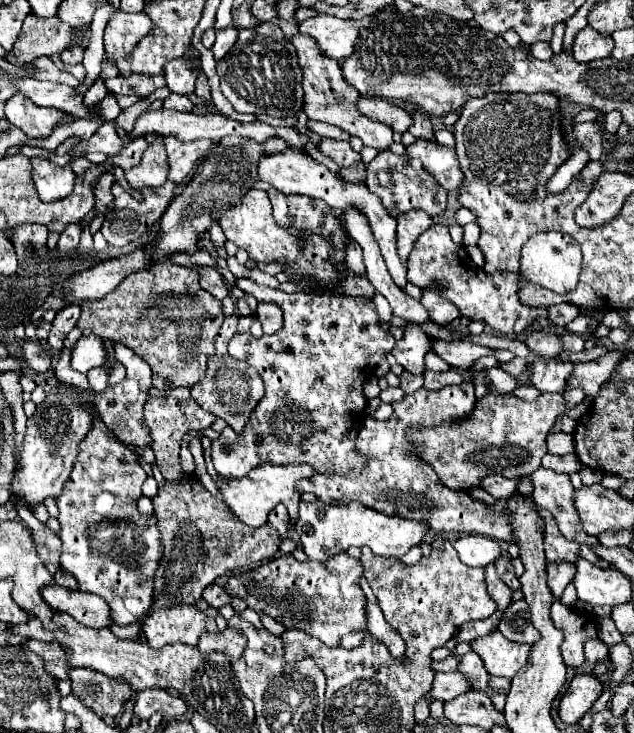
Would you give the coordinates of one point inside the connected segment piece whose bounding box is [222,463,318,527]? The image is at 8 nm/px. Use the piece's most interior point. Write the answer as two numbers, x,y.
250,498

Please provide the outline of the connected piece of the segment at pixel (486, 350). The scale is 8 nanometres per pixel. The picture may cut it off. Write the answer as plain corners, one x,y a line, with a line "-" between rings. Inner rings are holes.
432,341
434,351
452,367
456,367
460,373
464,373
468,367
472,367
474,361
480,357
494,357
496,349
486,345
476,345
472,341

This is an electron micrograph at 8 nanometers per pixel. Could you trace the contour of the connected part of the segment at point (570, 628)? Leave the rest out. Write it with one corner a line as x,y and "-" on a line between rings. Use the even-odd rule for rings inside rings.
554,601
550,610
550,617
554,627
564,631
564,643
560,647
564,663
568,667
580,667
584,663
584,643
586,639
598,637
598,623
596,619
588,619
572,611
570,607

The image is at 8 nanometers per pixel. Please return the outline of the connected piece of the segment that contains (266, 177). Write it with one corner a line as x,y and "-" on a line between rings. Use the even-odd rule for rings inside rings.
288,147
284,153
278,153
278,155
264,155
258,163
258,177
262,181
268,181
274,189
282,191
284,195
294,195
294,193
306,195
312,199
322,199
326,205
342,209
342,211
348,211
350,207
354,207
356,211
362,211
362,215
366,215
366,219
370,223
370,229
374,231
374,239
382,251
382,257
386,261
386,267
390,271
392,279
400,287
404,287
408,283
406,263
400,261
400,257
396,253
396,219
382,207
382,201
372,191
368,191
366,183
346,183
340,179
340,175
328,171
324,165
316,163
312,157
308,157
302,151
292,149
292,147

